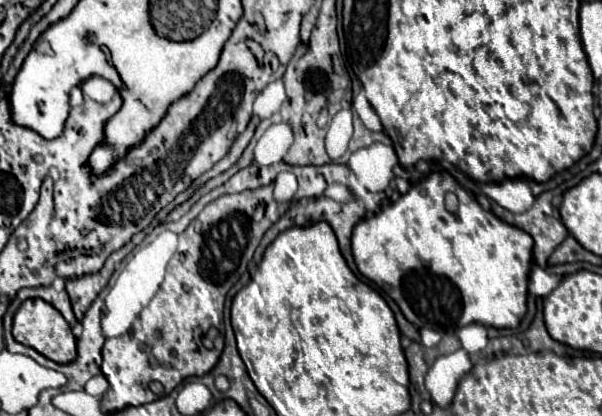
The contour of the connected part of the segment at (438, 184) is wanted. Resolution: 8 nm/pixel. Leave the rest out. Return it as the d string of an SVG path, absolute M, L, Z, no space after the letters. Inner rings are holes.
M448 172L428 176L422 184L414 186L380 214L356 224L356 232L352 234L352 252L358 270L382 288L416 328L440 328L444 332L458 330L474 322L494 328L518 328L526 314L532 248L532 236L520 228L512 228L492 212L482 210L482 206L462 190ZM446 192L456 192L460 200L456 214L450 214L444 208Z

